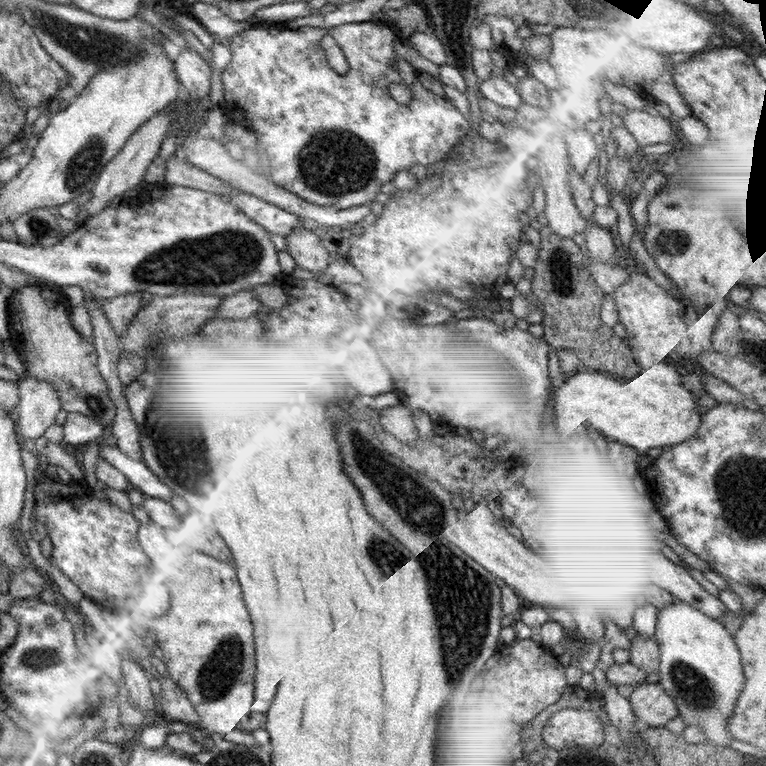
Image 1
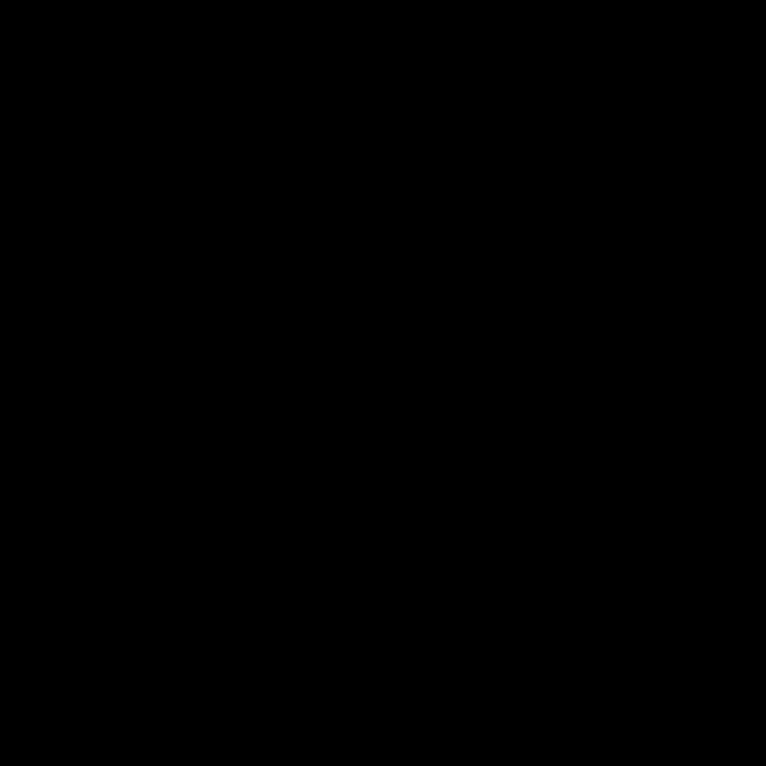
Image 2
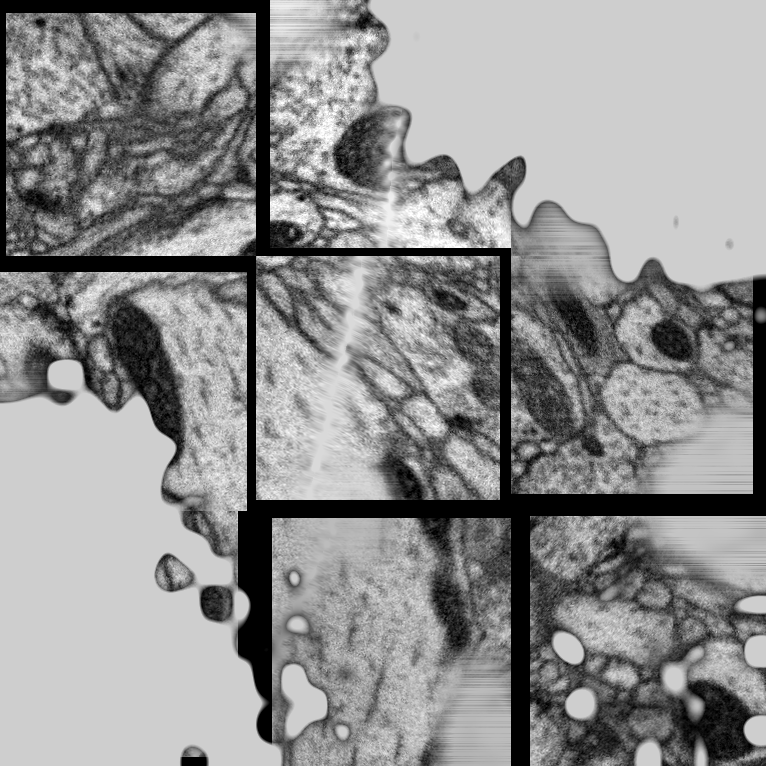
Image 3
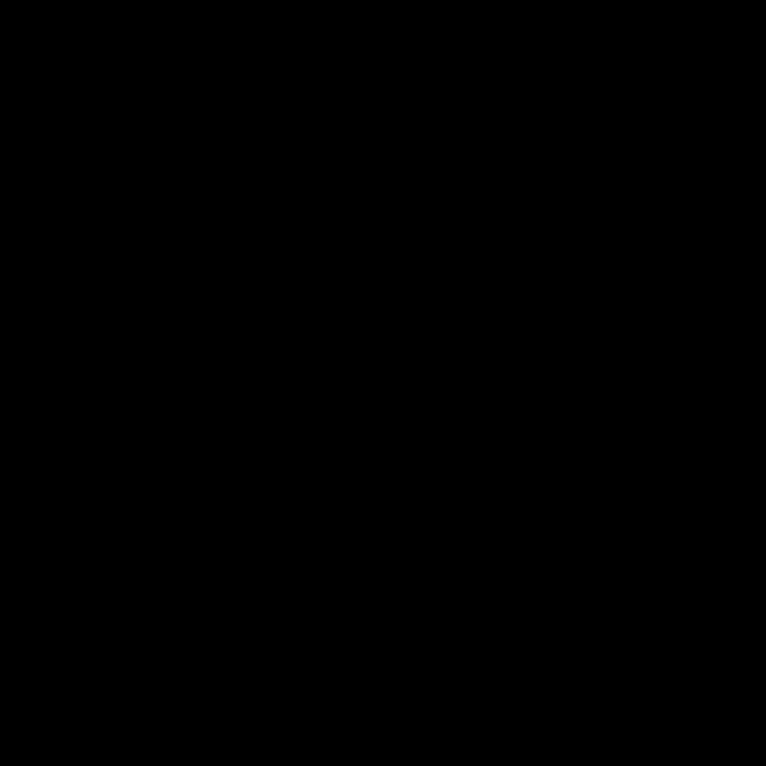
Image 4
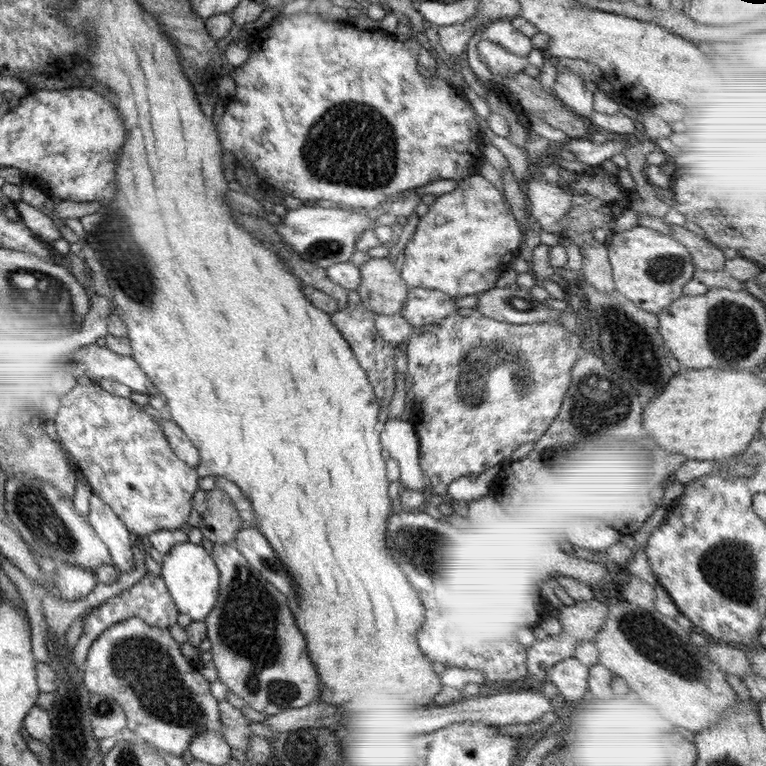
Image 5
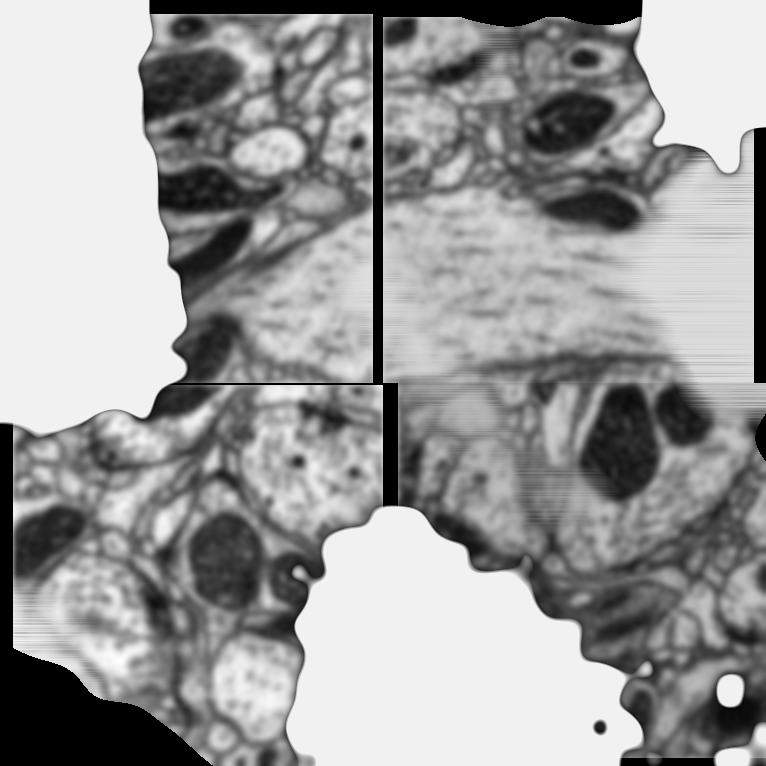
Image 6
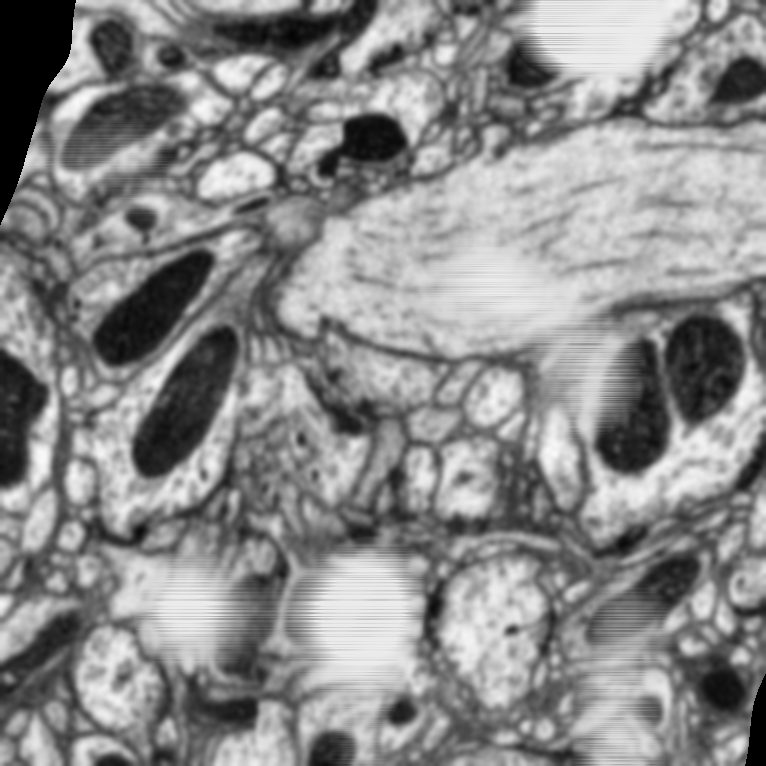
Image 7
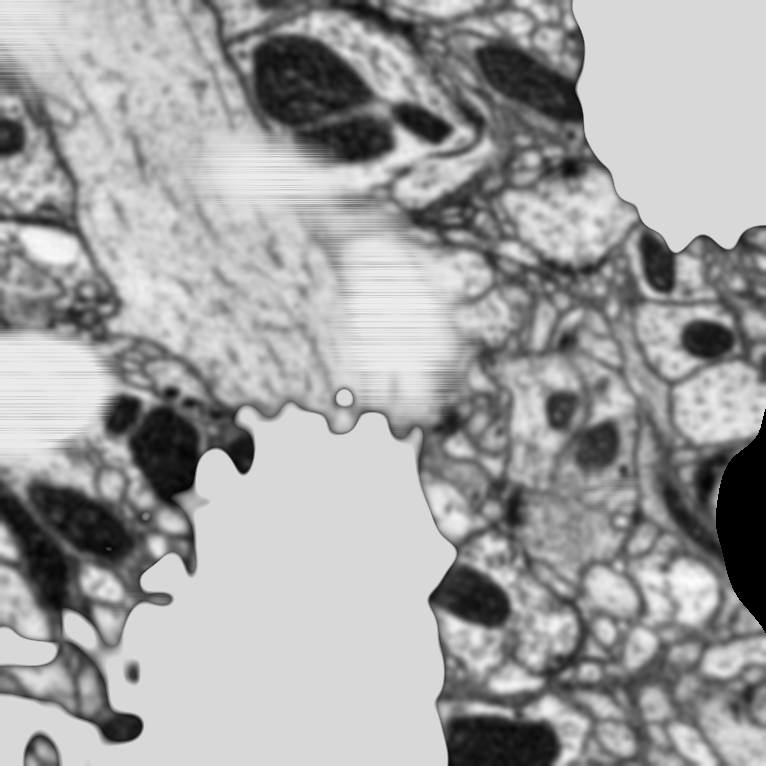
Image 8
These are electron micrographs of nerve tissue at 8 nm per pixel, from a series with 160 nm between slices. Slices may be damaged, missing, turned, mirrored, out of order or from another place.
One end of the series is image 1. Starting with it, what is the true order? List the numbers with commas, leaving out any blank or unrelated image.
1, 3, 5, 6, 7, 8

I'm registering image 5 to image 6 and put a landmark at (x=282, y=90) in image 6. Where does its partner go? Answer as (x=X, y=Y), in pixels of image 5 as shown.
(x=140, y=597)

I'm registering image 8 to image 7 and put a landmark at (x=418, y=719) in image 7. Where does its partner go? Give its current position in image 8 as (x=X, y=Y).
(x=667, y=266)

